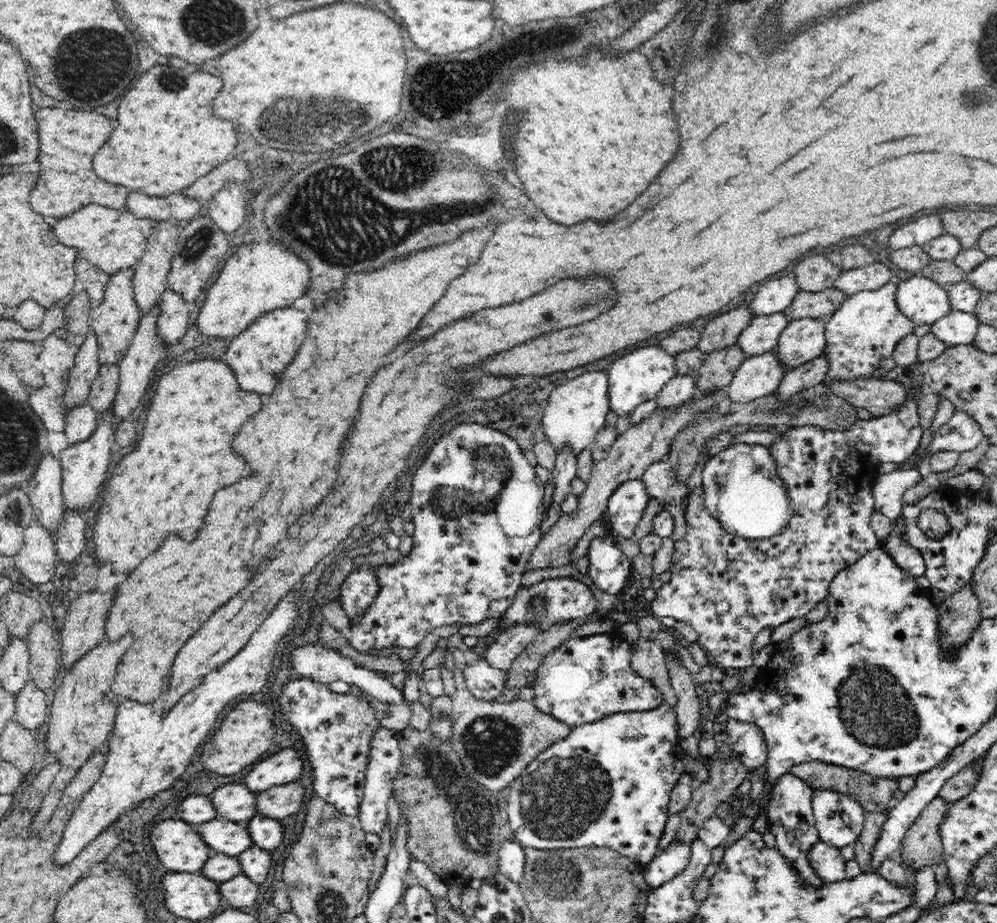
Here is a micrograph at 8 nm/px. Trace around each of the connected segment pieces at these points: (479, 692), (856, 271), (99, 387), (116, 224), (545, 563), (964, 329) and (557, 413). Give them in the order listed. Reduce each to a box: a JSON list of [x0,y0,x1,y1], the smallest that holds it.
[[462,658,504,699],[835,261,893,294],[86,364,119,413],[52,205,155,275],[524,388,735,573],[931,308,981,346],[542,370,611,454]]

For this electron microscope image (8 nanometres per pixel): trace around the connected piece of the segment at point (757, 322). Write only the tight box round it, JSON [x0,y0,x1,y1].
[737,311,789,357]

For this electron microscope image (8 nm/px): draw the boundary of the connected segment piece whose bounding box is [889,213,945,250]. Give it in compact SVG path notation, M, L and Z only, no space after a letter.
M940 213L937 215L925 215L894 229L893 235L890 237L889 250L912 246L912 244L921 245L925 242L930 242L933 238L942 236L944 233L945 226Z

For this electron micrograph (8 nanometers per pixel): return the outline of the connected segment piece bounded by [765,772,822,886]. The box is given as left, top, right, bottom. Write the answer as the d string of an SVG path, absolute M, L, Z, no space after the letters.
M790 772L782 775L776 780L771 792L766 798L768 830L776 836L777 849L786 858L794 863L802 877L814 886L822 883L812 874L810 866L807 865L806 850L808 846L819 842L818 831L813 813L813 788L808 786L799 776Z

